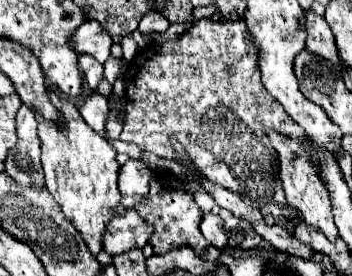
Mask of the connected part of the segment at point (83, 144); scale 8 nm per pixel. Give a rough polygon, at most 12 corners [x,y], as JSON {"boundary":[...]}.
{"boundary":[[49,97],[65,123],[35,113],[49,193],[101,251],[121,199],[119,163],[77,107]]}

